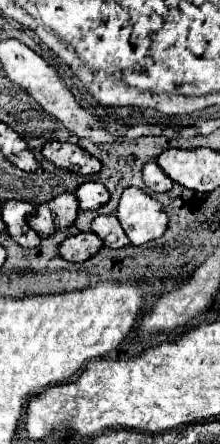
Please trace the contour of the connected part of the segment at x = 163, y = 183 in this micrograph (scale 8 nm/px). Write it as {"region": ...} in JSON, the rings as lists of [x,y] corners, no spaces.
{"region":[[[156,161],[146,163],[144,181],[146,181],[146,187],[152,189],[154,193],[166,193],[166,191],[170,191],[174,187],[174,181],[168,179],[168,175],[164,175],[160,171],[160,165]]]}

